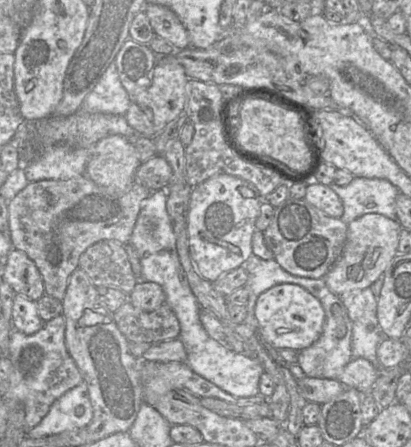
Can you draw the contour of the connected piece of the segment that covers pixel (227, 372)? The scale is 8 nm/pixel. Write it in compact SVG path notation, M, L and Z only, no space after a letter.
M162 188L151 192L142 202L130 243L124 244L137 282L138 279L155 282L163 288L166 304L179 320L181 330L178 338L187 353L185 363L192 371L235 397L253 397L260 394L259 380L264 369L258 358L224 348L204 329L199 317L201 307L191 290L178 256L173 223L166 208L168 190Z

